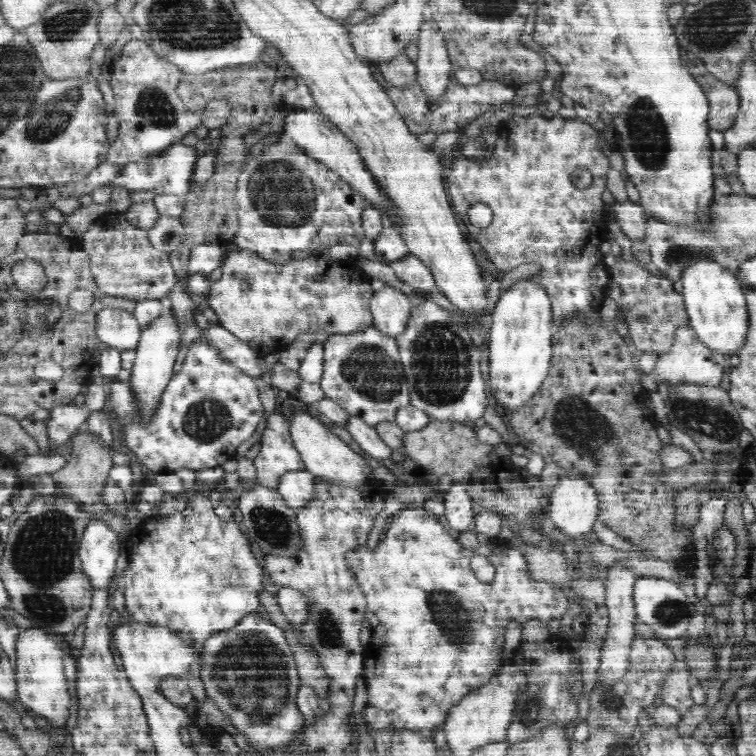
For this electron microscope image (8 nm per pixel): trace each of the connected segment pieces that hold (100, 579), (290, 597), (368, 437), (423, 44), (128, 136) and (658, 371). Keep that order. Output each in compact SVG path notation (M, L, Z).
M94 520L82 534L79 557L91 588L106 588L115 576L120 539L103 521Z
M281 587L275 599L288 624L299 627L310 618L310 599L300 589Z
M349 416L344 428L372 458L382 462L392 456L393 449L382 441L374 426L366 424L361 418Z
M426 14L418 35L418 57L416 60L416 80L422 92L438 102L442 98L447 84L452 80L453 66L444 47L442 31L436 29L436 21L428 18Z
M131 39L124 46L122 56L112 62L110 84L119 118L118 135L110 144L106 161L124 168L128 163L146 158L164 150L172 143L182 141L188 132L202 125L200 112L184 105L177 93L182 71L168 59L162 59L147 42Z
M688 324L680 326L676 330L674 344L664 354L660 354L656 368L652 372L654 380L668 380L670 386L676 386L678 382L688 384L702 384L706 387L718 387L726 385L727 373L729 371L729 359L722 352L706 347L701 340L696 340L693 328Z

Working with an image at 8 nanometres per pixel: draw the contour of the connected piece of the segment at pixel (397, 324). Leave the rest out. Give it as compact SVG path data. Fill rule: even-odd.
M387 285L370 297L369 306L379 332L396 338L406 331L413 307L401 291Z

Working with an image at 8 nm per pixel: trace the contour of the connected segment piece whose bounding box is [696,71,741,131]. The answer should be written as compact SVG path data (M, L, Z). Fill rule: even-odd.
M707 71L704 73L704 76L696 79L697 83L704 89L710 102L710 114L707 121L709 129L725 131L726 129L732 128L732 124L734 124L737 118L738 111L741 108L741 96L736 88L724 83L724 81L716 79L712 80L712 84L708 84L708 82L705 81L708 73Z

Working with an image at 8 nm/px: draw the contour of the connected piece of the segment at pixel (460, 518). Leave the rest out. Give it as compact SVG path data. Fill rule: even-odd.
M462 482L452 483L450 489L444 492L445 516L450 528L458 532L471 529L474 512L472 512L473 498L467 493Z

